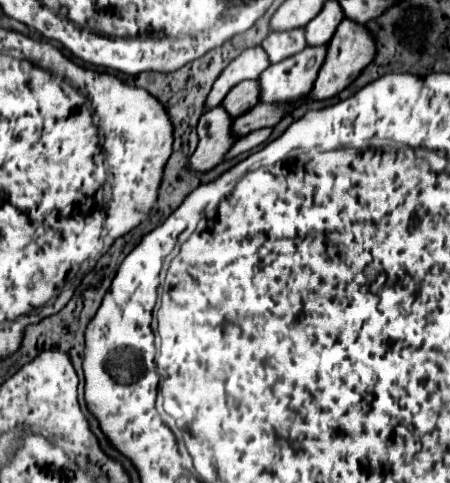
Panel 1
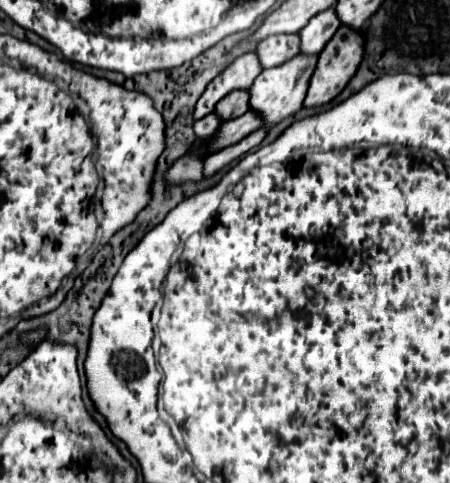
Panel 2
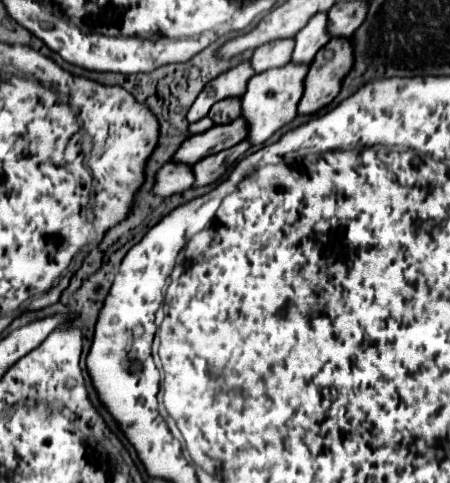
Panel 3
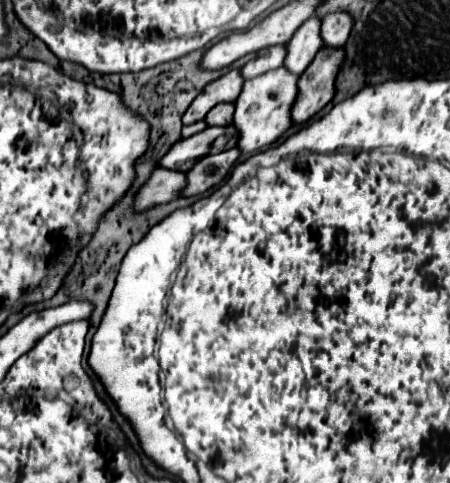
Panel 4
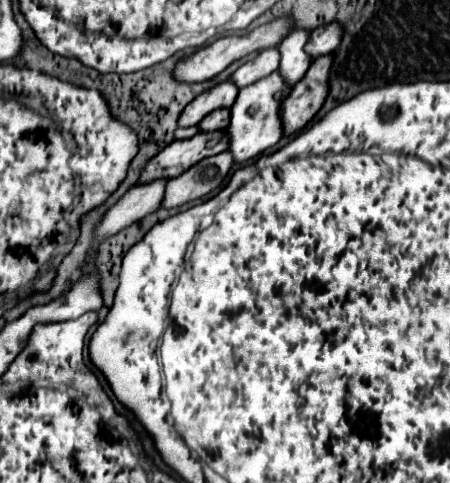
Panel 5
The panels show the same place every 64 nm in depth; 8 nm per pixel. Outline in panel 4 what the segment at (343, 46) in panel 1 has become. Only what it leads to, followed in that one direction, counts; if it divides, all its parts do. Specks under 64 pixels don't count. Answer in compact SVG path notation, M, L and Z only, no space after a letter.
M342 48L318 50L312 64L298 78L298 96L292 104L292 124L302 124L320 112L334 96L334 78L342 64Z

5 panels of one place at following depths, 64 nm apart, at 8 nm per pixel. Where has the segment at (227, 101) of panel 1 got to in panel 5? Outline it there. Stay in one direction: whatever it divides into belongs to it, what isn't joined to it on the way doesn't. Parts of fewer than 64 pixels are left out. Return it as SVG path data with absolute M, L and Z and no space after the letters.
M226 108L214 110L214 112L210 112L198 124L198 132L218 132L218 130L226 130L228 124L230 124L230 110L226 110Z

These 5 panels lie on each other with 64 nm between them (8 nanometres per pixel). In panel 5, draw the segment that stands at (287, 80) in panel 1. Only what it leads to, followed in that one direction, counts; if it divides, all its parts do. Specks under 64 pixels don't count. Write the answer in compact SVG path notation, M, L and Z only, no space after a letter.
M272 72L270 76L250 84L238 92L236 102L230 108L232 118L230 118L230 126L226 130L230 136L228 152L232 152L236 164L242 164L242 162L248 162L248 160L262 156L264 150L272 148L282 138L282 124L280 124L280 116L278 116L282 98L276 100L278 92L282 92L282 98L288 94L288 88L282 82L278 72Z

